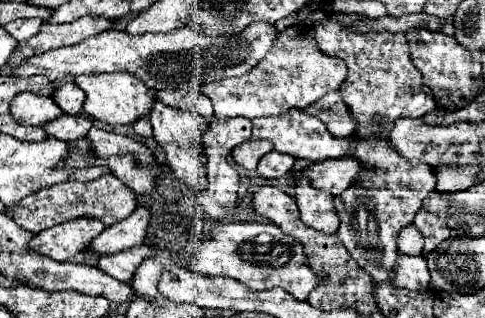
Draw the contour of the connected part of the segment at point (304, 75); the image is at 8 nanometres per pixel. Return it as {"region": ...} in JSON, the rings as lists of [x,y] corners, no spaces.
{"region":[[[292,26],[292,30],[280,32],[278,40],[284,40],[284,42],[278,42],[248,74],[244,74],[240,78],[216,80],[216,82],[210,82],[210,84],[202,86],[202,90],[206,92],[206,96],[214,104],[216,118],[232,118],[232,116],[258,118],[258,116],[282,114],[282,112],[286,112],[292,106],[306,108],[312,102],[316,102],[318,98],[322,98],[324,94],[334,92],[334,90],[338,90],[342,86],[342,82],[346,78],[346,66],[344,66],[344,62],[340,58],[332,58],[332,56],[324,54],[316,46],[316,40],[312,38],[312,28],[310,26]]]}

